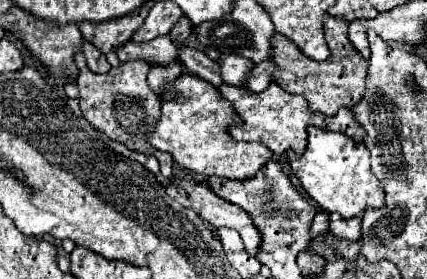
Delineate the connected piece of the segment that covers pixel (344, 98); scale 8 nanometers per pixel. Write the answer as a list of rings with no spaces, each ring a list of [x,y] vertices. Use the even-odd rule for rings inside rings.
[[[329,16],[325,20],[325,40],[331,50],[331,58],[325,62],[309,62],[309,58],[301,56],[299,50],[293,48],[293,42],[289,42],[285,36],[281,36],[281,34],[273,36],[273,62],[279,66],[279,70],[273,74],[273,80],[285,92],[305,96],[311,110],[323,112],[327,116],[335,116],[341,108],[353,108],[353,104],[357,104],[357,100],[361,100],[361,96],[365,92],[367,66],[359,66],[359,60],[355,60],[359,56],[359,52],[349,42],[347,28],[349,28],[347,20],[333,18],[333,16]],[[287,50],[289,50],[291,60],[287,60]],[[293,52],[297,52],[297,56],[301,56],[303,60],[297,56],[293,60]]]

